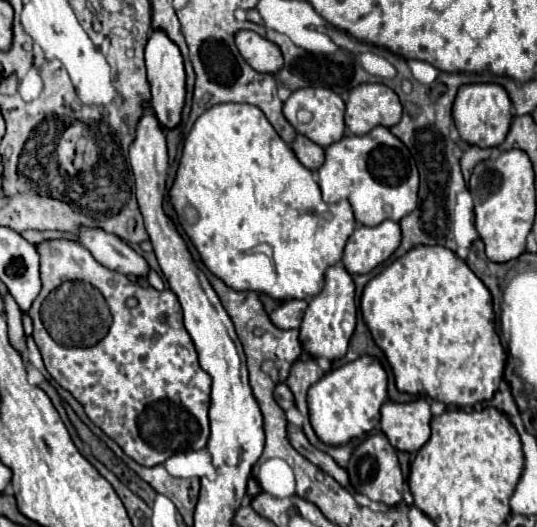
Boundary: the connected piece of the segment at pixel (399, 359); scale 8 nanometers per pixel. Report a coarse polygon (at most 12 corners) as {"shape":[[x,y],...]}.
{"shape":[[408,250],[360,308],[400,392],[490,400],[492,296],[452,250]]}

